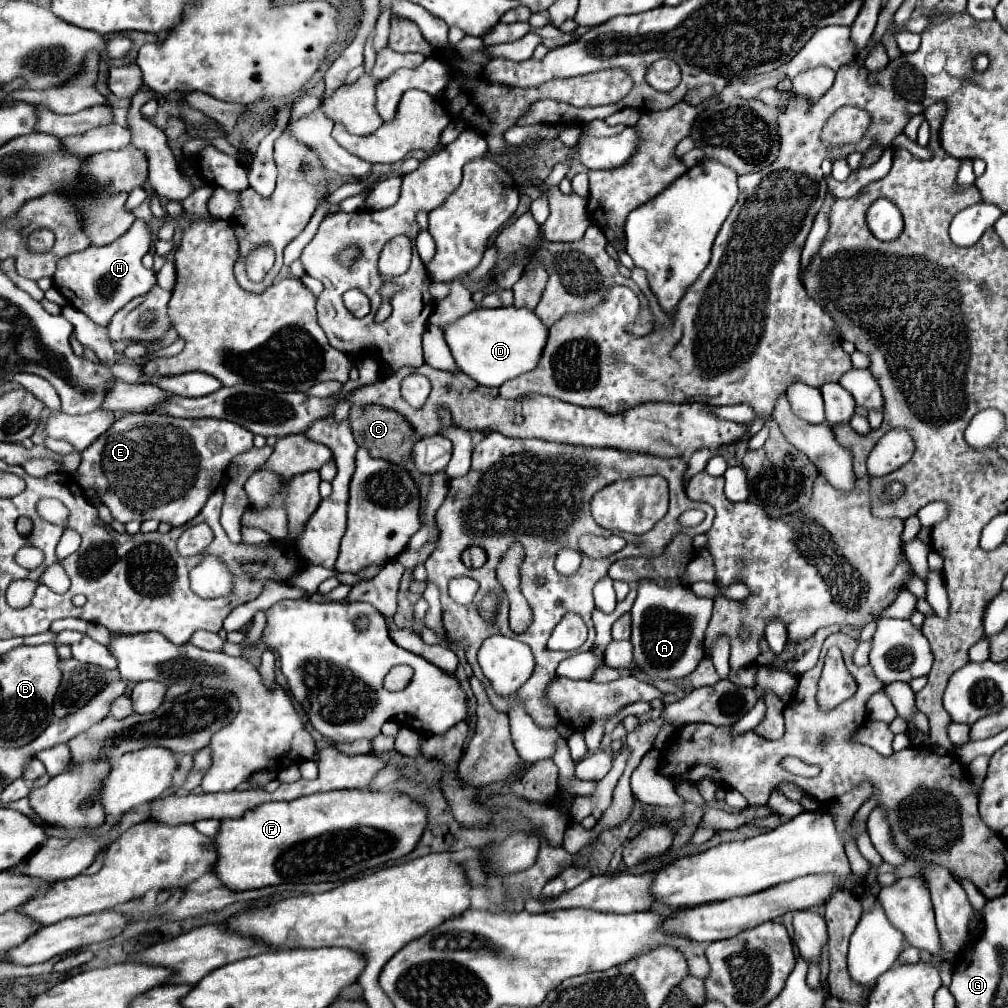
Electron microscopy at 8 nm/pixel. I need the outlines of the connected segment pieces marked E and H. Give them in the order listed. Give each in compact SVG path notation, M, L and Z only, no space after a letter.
M132 413L82 451L78 485L96 489L120 523L156 519L182 527L222 485L230 461L252 449L252 433L224 419L174 419Z
M140 219L118 237L118 241L104 247L88 247L84 251L72 253L66 259L58 261L58 269L54 273L54 287L70 299L70 305L82 311L96 325L108 325L116 311L120 311L134 297L146 295L156 285L156 273L142 265L142 257L148 253L152 243L148 225Z

